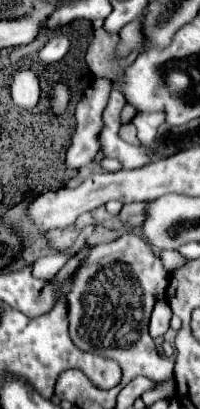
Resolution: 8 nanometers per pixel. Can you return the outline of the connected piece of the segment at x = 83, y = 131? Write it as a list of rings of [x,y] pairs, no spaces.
[[[95,79],[93,85],[85,91],[81,101],[77,103],[77,125],[71,137],[71,147],[65,155],[67,169],[79,169],[91,163],[99,153],[97,135],[101,131],[101,111],[107,103],[111,85],[107,79]]]

